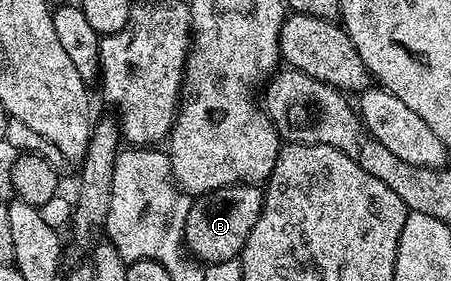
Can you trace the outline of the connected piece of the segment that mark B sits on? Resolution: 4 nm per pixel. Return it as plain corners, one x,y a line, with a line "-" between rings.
236,183
193,198
184,230
187,254
204,265
237,258
246,245
246,237
250,237
250,229
254,229
254,221
258,221
263,204
264,187
255,183

